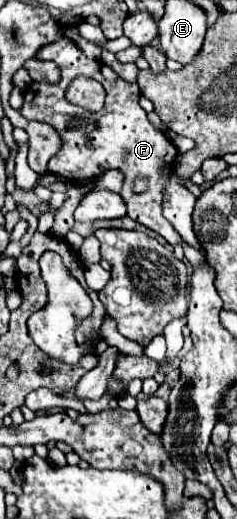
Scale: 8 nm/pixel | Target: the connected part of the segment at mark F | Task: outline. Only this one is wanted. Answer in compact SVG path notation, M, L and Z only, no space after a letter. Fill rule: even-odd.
M63 38L59 42L43 46L43 50L39 50L37 58L53 60L61 68L59 84L45 84L45 82L29 84L29 88L25 90L25 102L19 108L21 116L25 116L27 120L47 122L61 136L61 150L57 152L57 156L53 156L49 160L47 170L53 174L65 176L67 180L77 182L81 178L91 178L95 174L103 174L105 170L111 170L111 168L119 168L127 176L125 186L121 190L121 196L127 204L127 214L133 220L145 224L147 228L157 232L159 236L163 236L171 246L181 246L185 250L185 258L189 260L189 264L193 268L203 266L205 254L201 250L187 246L179 238L179 234L175 234L173 226L165 220L165 216L161 214L161 200L163 200L165 184L159 178L159 168L165 166L165 158L167 158L167 154L171 154L173 144L169 138L165 140L165 134L155 130L153 124L147 120L147 112L139 106L139 96L141 96L139 86L135 82L131 84L131 82L121 80L109 66L105 66L97 60L89 60L75 46L75 42L69 38ZM77 76L87 76L87 78L93 78L103 84L107 98L105 98L105 106L99 112L87 112L85 108L71 106L71 102L65 100L65 90L67 90L69 82ZM137 178L145 178L148 182L148 190L141 194L133 193L133 186L135 186Z

